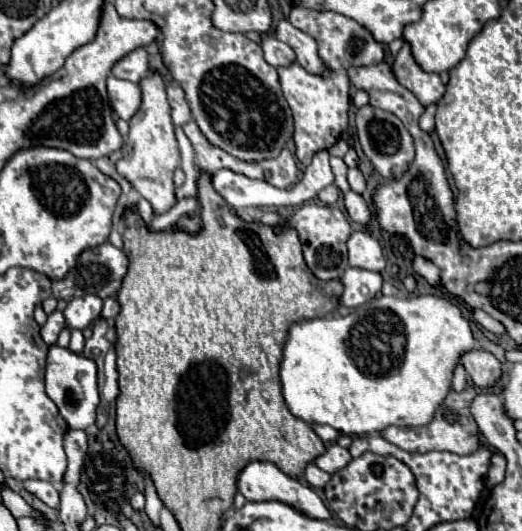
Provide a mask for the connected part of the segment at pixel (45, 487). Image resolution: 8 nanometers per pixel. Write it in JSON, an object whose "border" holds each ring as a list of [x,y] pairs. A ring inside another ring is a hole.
{"border":[[[24,480],[24,488],[28,492],[32,492],[34,496],[38,496],[44,504],[48,504],[52,508],[58,508],[60,506],[58,490],[50,482],[44,482],[44,480]]]}

